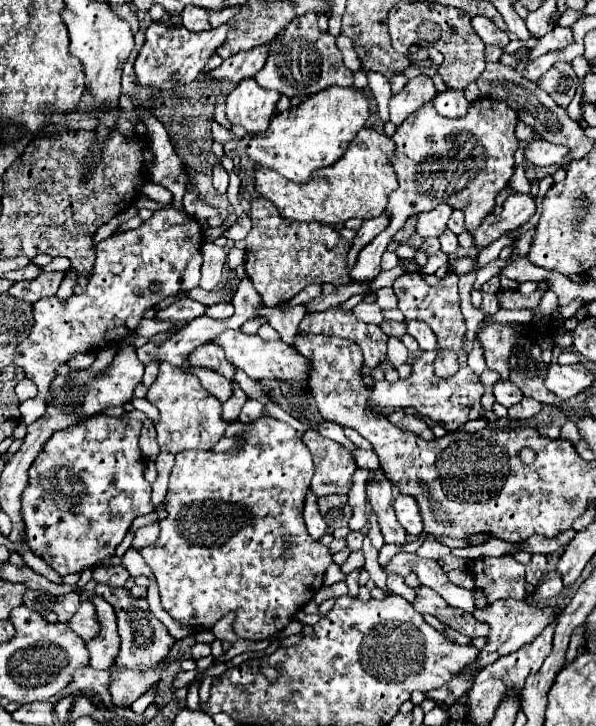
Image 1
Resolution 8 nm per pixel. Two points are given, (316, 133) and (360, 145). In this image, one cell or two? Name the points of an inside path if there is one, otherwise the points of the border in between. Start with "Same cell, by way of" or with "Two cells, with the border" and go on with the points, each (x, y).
Two cells, with the border (317, 175), (321, 174), (323, 168), (331, 167), (337, 162), (347, 151), (351, 140), (357, 135), (357, 132), (361, 128), (366, 127)

